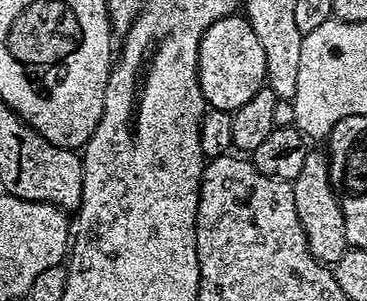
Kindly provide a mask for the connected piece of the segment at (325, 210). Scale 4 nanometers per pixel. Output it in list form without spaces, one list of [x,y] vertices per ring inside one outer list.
[[[310,149],[305,155],[298,178],[293,179],[292,183],[295,208],[299,212],[299,224],[303,224],[311,256],[326,264],[337,262],[339,256],[343,256],[343,252],[350,249],[350,244],[347,240],[347,228],[343,224],[341,202],[329,179],[328,157],[322,151],[320,154],[319,151]]]

